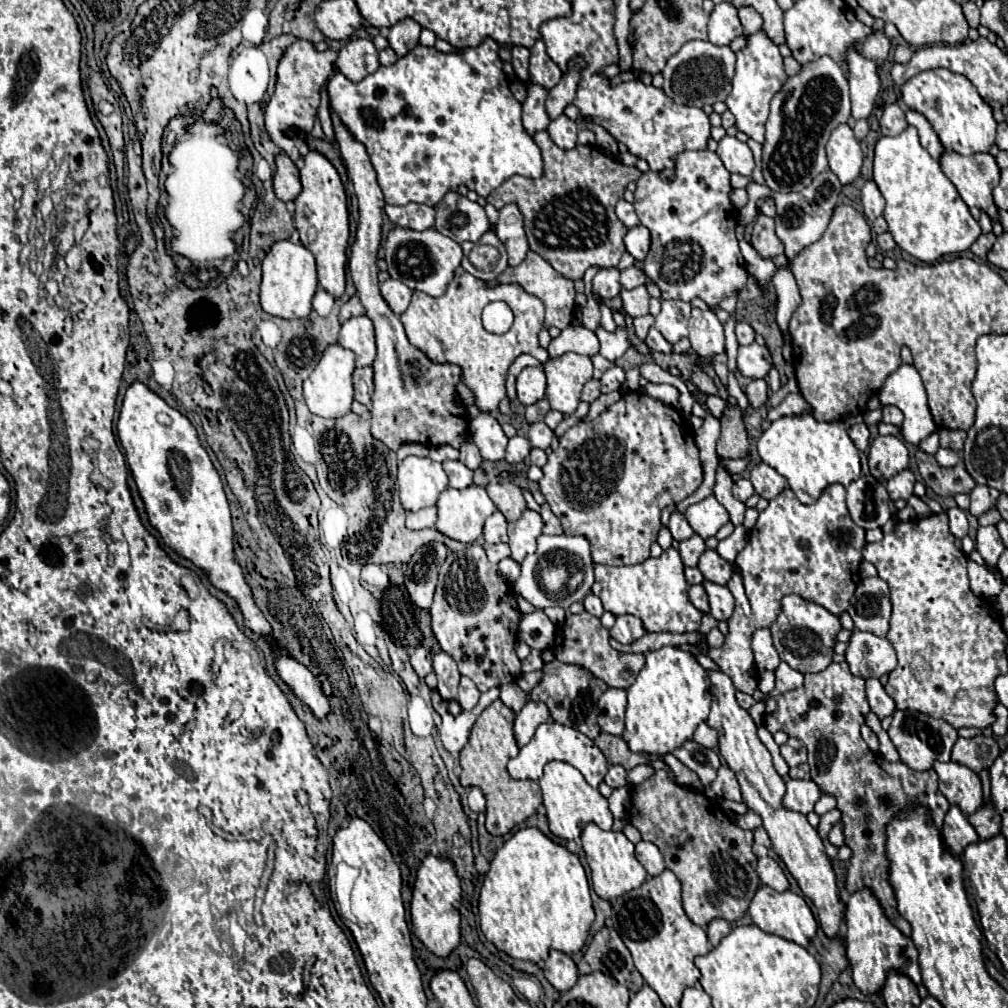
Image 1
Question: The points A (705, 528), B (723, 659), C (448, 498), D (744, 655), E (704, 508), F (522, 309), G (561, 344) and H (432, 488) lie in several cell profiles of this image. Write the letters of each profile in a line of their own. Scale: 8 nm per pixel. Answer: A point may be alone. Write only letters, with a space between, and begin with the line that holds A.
A E
B D
C
F
G
H

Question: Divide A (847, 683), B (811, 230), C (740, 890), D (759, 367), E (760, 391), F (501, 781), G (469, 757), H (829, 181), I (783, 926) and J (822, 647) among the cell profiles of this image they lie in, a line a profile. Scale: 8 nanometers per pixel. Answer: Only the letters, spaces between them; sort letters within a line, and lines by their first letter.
A
B H
C
D
E
F G
I
J

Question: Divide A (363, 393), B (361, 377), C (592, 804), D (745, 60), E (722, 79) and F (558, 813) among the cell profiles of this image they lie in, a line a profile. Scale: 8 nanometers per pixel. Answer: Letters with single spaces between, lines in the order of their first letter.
A B
C F
D
E

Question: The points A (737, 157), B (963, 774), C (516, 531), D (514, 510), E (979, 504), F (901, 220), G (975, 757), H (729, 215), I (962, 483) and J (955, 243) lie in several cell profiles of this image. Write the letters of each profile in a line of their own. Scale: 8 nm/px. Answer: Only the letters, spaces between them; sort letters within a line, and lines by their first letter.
A
B
C
D
E
F J
G
H
I

